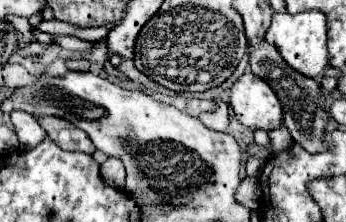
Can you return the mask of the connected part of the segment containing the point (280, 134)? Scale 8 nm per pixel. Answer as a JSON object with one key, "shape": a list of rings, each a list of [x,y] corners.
{"shape":[[[281,124],[279,128],[271,130],[269,132],[269,138],[271,138],[271,152],[281,152],[281,150],[287,150],[293,140],[291,140],[291,134],[287,132],[287,126]]]}

